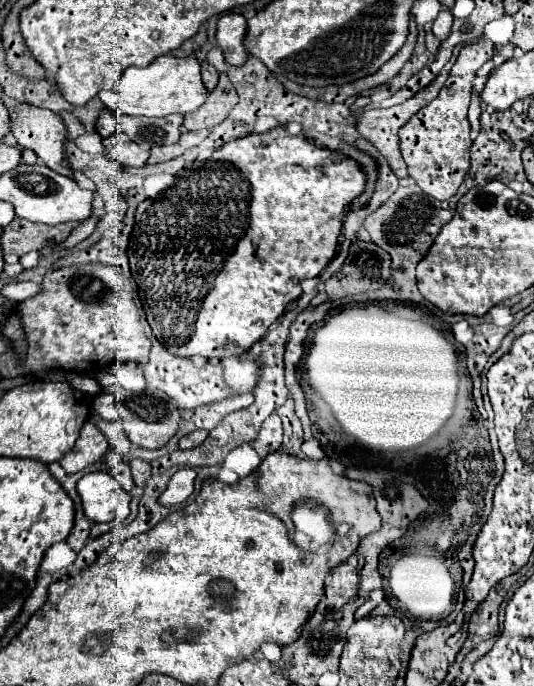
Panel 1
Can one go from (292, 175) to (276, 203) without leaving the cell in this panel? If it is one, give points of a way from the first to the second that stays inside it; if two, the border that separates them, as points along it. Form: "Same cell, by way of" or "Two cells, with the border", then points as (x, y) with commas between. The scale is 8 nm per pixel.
Same cell, by way of (299, 192)

